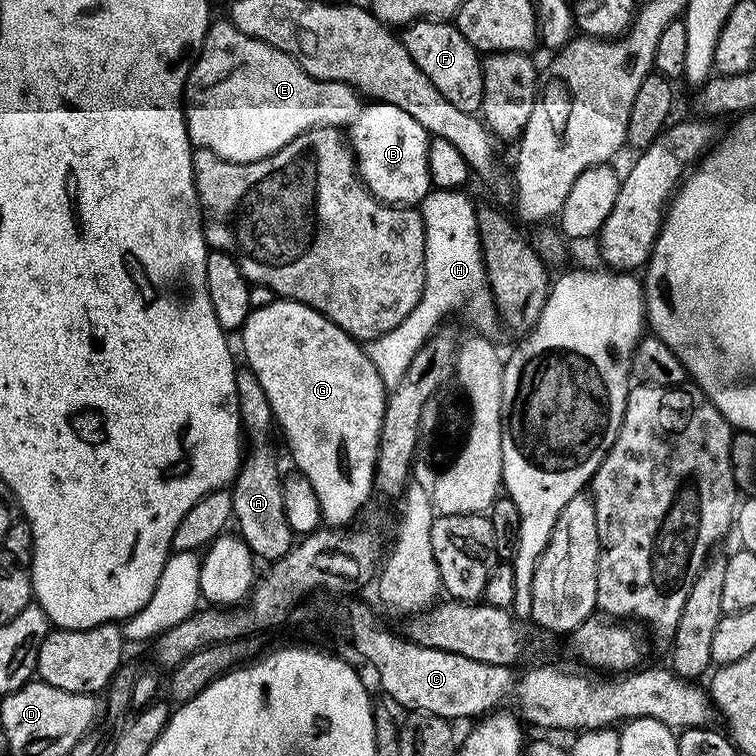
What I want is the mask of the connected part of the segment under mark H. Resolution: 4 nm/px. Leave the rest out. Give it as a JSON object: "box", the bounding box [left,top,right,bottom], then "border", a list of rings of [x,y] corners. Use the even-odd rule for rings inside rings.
{"box":[366,190,498,390],"border":[[[433,190],[422,201],[422,215],[424,218],[424,296],[410,310],[410,314],[394,330],[382,334],[377,340],[369,340],[366,351],[370,362],[374,362],[374,370],[382,378],[385,389],[390,390],[402,382],[414,354],[422,350],[422,346],[437,335],[436,327],[447,318],[451,312],[460,312],[472,324],[477,324],[477,329],[488,330],[492,319],[497,319],[498,313],[494,307],[493,295],[489,289],[488,279],[485,276],[483,254],[480,251],[479,230],[476,229],[476,220],[473,202],[464,197],[460,190]]]}

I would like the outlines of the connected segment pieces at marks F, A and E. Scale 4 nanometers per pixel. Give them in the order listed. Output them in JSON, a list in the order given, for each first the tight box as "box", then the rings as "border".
[{"box":[402,18,484,114],"border":[[[421,18],[405,27],[402,39],[410,58],[430,78],[442,98],[454,102],[458,110],[473,114],[481,111],[484,102],[484,69],[481,53],[456,27],[455,23],[440,18]]]},{"box":[231,370,294,560],"border":[[[250,370],[236,373],[236,395],[240,397],[240,426],[245,437],[248,436],[258,447],[243,457],[240,470],[231,485],[232,512],[235,524],[238,524],[239,535],[248,543],[257,557],[264,560],[276,560],[289,555],[294,548],[294,533],[288,521],[288,510],[284,502],[284,481],[282,471],[276,465],[272,452],[264,448],[268,444],[268,431],[274,428],[272,407]]]},{"box":[184,18,361,164],"border":[[[224,18],[209,27],[204,48],[184,83],[184,121],[188,124],[188,136],[193,145],[209,148],[230,163],[249,164],[262,160],[313,128],[347,126],[359,114],[361,107],[357,89],[343,84],[341,80],[315,80],[282,50],[242,34],[242,30]]]}]

